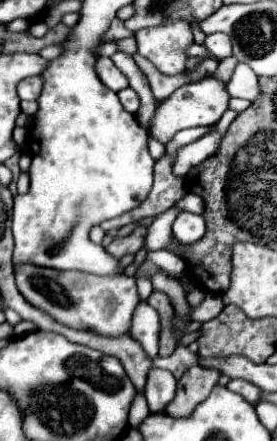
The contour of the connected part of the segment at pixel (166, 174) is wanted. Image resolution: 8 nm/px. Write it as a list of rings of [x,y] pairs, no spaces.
[[[164,153],[154,165],[154,187],[152,187],[148,199],[144,203],[140,203],[138,207],[134,207],[130,213],[104,221],[100,227],[104,231],[120,229],[128,223],[136,223],[140,219],[164,213],[168,207],[172,207],[176,201],[180,201],[186,195],[186,187],[184,187],[184,179],[180,179],[172,173],[172,165],[174,165],[174,159],[168,153]]]

